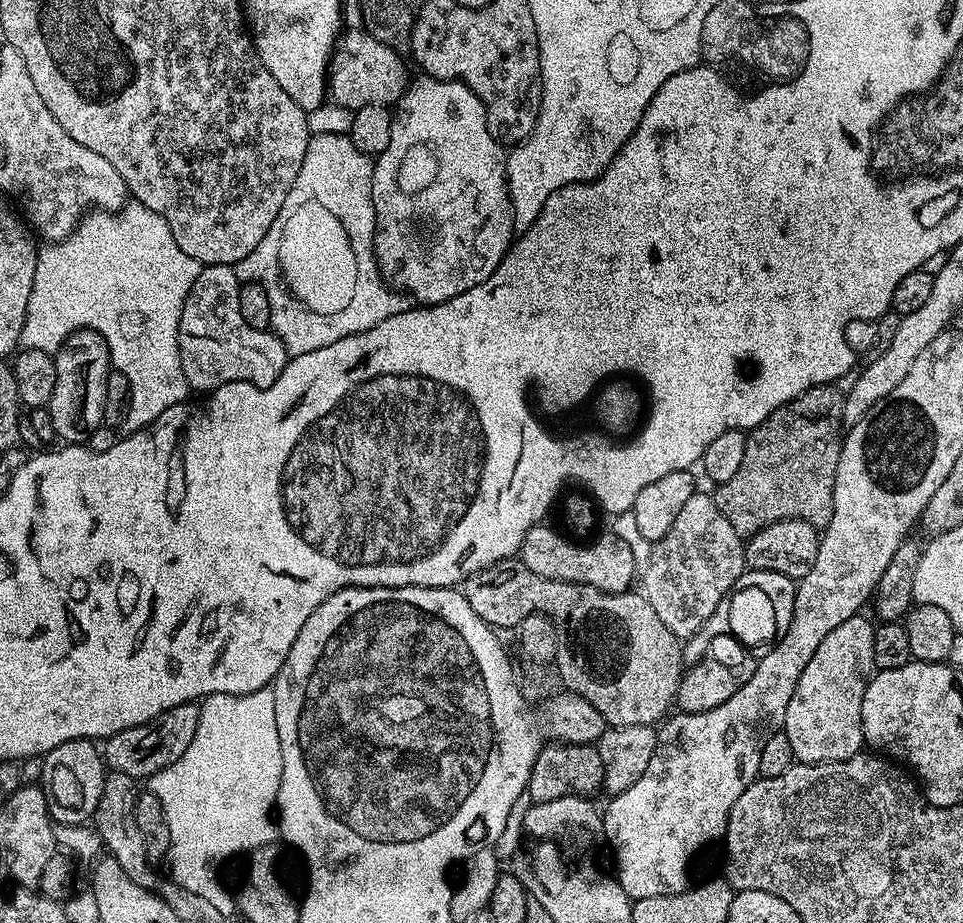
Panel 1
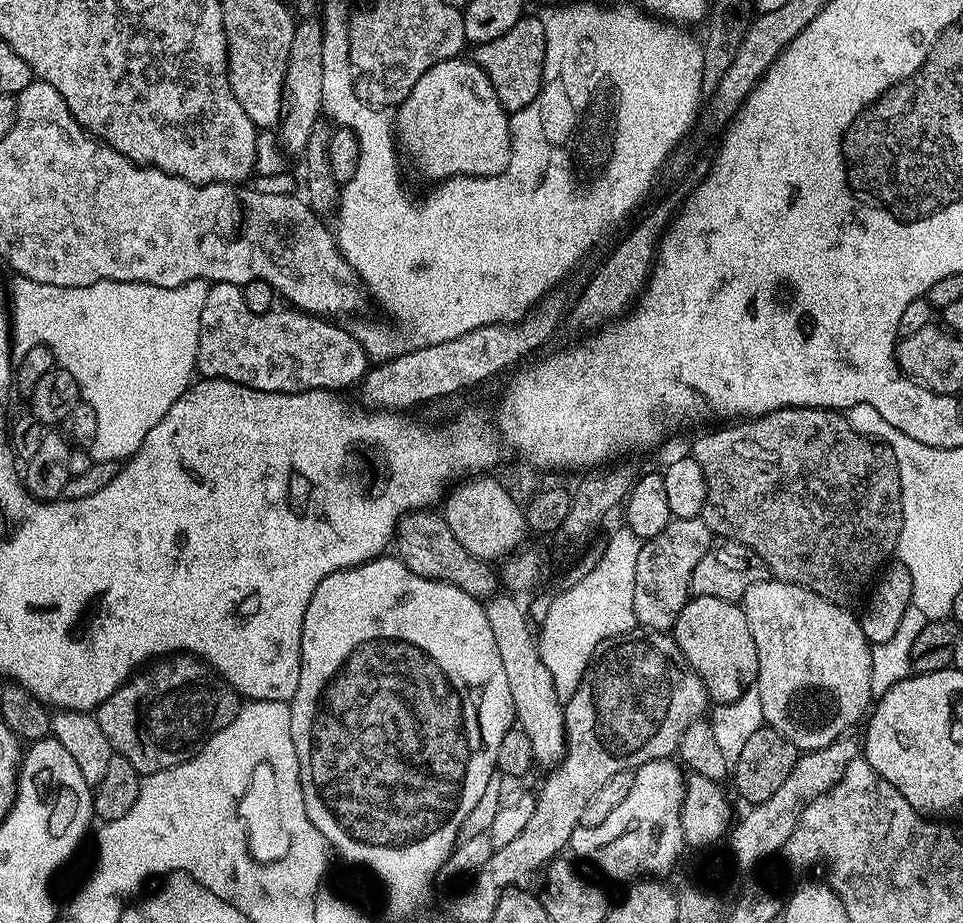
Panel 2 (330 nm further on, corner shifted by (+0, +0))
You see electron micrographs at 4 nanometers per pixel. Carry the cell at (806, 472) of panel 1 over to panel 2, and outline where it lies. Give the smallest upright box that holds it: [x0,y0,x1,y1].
[690,408,904,606]

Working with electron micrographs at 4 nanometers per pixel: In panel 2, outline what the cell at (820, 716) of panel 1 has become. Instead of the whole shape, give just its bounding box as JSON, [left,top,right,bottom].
[742,578,874,753]

